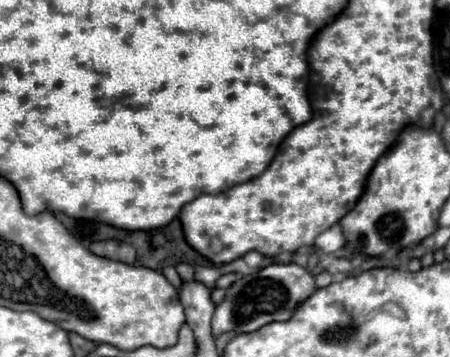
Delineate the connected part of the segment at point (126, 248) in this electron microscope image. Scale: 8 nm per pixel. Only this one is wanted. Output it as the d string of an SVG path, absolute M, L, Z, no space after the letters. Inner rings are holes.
M116 239L96 241L96 243L90 245L90 251L94 255L100 255L100 257L106 257L106 259L112 259L112 261L122 261L122 263L134 263L134 259L136 259L134 247L128 245L128 243L116 241Z

